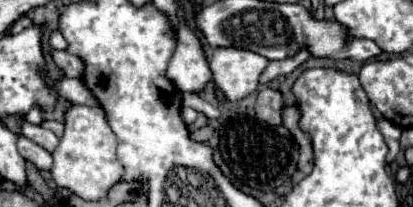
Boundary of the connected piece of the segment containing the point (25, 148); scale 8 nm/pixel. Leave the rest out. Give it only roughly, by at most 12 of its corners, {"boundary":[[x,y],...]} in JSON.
{"boundary":[[18,137],[18,151],[38,169],[52,167],[52,155],[26,137]]}

